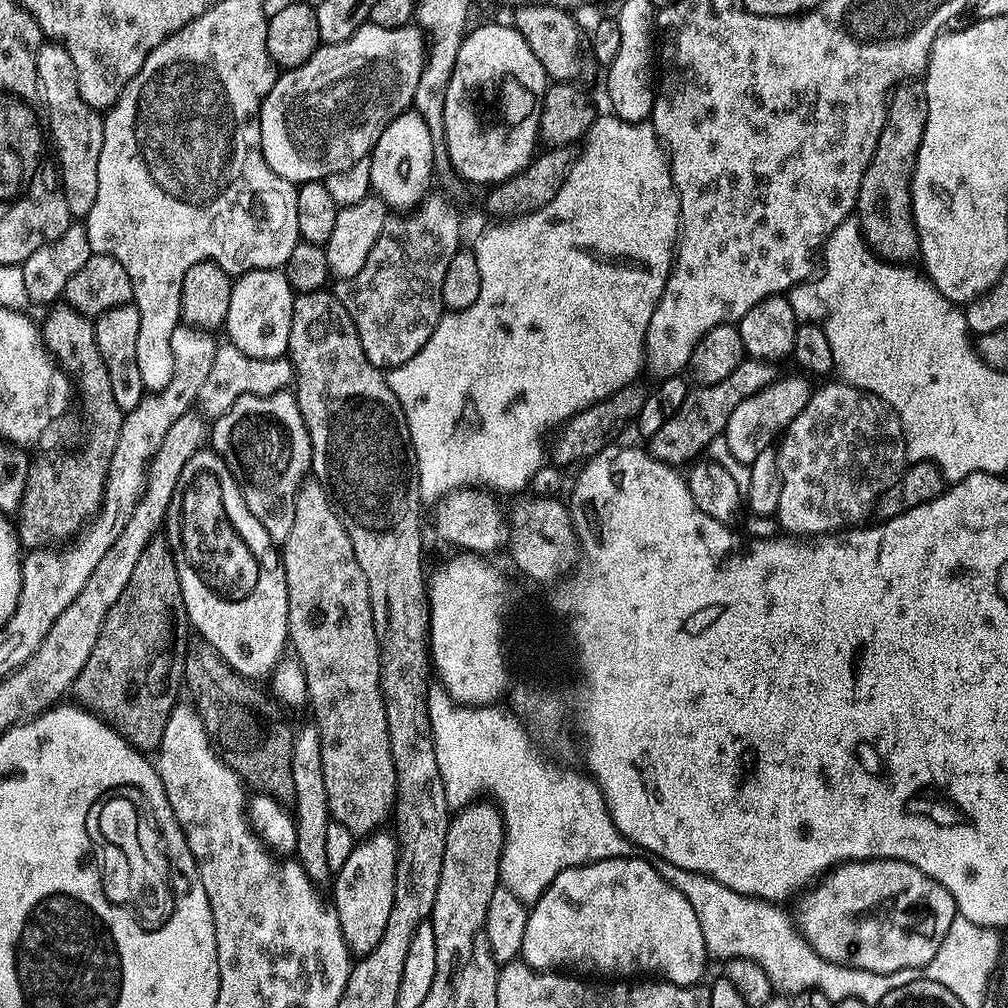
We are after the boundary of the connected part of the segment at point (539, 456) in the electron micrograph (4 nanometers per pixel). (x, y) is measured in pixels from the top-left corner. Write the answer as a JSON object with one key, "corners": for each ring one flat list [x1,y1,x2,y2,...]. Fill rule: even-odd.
{"corners":[[615,114,601,115,598,120,598,126,593,126,588,131,587,136,582,141,580,156,573,159,569,170,568,177,564,185,558,190,558,194,550,202,546,202,546,206,542,206,542,210,531,212,525,216,520,216,517,220,507,220,505,222,496,222,488,228,476,240,474,251,476,261,478,262,478,270,482,274,482,290,478,290,478,302,474,302,474,306,470,306,461,312,448,312,441,316,438,326,434,330,434,334,430,334,430,338,426,342,426,346,422,346,422,350,418,350,418,354,414,354,414,358,410,358,410,362,402,362,402,366,397,368,389,368,386,372,386,379,390,390,394,390,394,394,400,403,400,409,404,412,404,417,408,423,408,439,412,446,412,454,416,457,416,469,420,475,420,499,428,502,428,500,443,501,449,493,455,492,460,488,478,488,481,490,491,490,493,493,500,492,520,492,523,488,527,489,531,485,534,474,539,468,544,467,546,463,546,450,544,454,544,435,553,428,559,429,574,414,578,414,582,409,588,408,595,404,598,400,605,400,610,394,614,394,618,390,622,390,622,386,633,383,637,379,636,376,642,372,642,365,646,360,644,350,644,339,646,338,646,330,650,326,650,314,654,314,656,303,662,298,662,290,668,281,668,275,672,269,674,259,674,249,678,243,678,233,680,231,680,203,678,202,678,194,676,187,672,185,672,166,668,162,668,153,660,139,652,129,651,123,641,122,632,124,628,120,622,120]]}

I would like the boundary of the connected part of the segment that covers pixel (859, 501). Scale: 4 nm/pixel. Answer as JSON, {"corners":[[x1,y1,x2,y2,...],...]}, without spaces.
{"corners":[[843,382,836,384,824,384,821,388,817,387,812,396,806,402,806,406,800,413,788,423,782,435,778,440,778,447,775,449,776,465,780,475,780,493,778,494,778,510,775,519,779,527,785,533,791,534,796,538,807,538,809,536,822,536,829,532,843,532,847,529,854,528,865,523,864,520,868,515,877,511,882,494,894,486,894,482,900,480,905,468,909,467,910,461,906,454,906,442,904,441,904,431,900,429,900,419,888,405,882,403,877,396,871,396,869,392,864,392,860,388,855,388]]}

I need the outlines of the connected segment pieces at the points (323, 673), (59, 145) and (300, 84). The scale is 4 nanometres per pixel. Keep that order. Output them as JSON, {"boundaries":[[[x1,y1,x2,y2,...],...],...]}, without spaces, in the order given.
{"boundaries":[[[306,478,298,486,296,491,296,497,294,498,294,526,290,526,290,534,286,538,286,542,282,545,282,559,284,562,284,573,286,574,286,594,288,595,288,644,296,651,295,659,298,661,301,668,304,670,304,687,306,689,306,700,310,705,312,703,312,716,311,719,318,726,320,731,320,737,322,738,322,774,326,778,326,794,328,795,328,815,333,821,342,826,346,826,346,830,350,830,352,835,357,838,363,838,379,829,380,824,384,819,393,815,396,806,396,767,394,766,394,758,392,757,392,751,390,750,390,734,388,733,388,723,386,722,386,706,384,705,384,695,380,689,380,647,378,646,378,634,374,634,374,614,370,610,370,590,366,586,366,574,362,574,362,566,358,566,358,558,354,558,354,546,350,546,350,538,346,534,346,526,342,526,340,521,340,515,337,514,331,496,328,491,320,485,315,478]],[[44,42,36,52,36,78,40,81,50,140,56,143,60,185,66,194,68,215,87,218,98,198,98,158,102,155,104,116,86,103,80,93,74,58,59,42]],[[365,22,356,33,350,38,346,38,346,42,338,42,337,44,321,43,320,47,316,49,316,53,306,62,302,62,302,66,281,71,276,77,270,94,266,94,266,98,260,107,262,154,266,158,270,170,274,170,274,174,286,178,291,184,299,186,301,184,308,184,311,180,322,182,330,174,338,174,342,170,354,166,360,160,368,160,372,155,372,147,378,142,378,138,382,138,382,130,386,130,386,126,390,126,390,122,394,122,396,116,409,111,413,107,418,93,421,91,424,79,424,61,426,59,424,40,426,44,425,33,416,26,387,29,371,22]]]}

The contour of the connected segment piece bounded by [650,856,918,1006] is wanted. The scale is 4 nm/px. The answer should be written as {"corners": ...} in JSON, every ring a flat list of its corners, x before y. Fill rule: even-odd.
{"corners":[[652,856,650,864,656,869,657,876,679,892,688,907,694,910,696,926,704,939,705,949,711,955,713,952,720,962,736,957,758,962,758,966,766,970,766,978,770,978,773,989,779,993,795,994,817,988,833,1002,853,996,865,1006,879,1006,882,998,890,994,890,990,898,990,898,986,906,986,906,982,918,979,917,969,914,968,878,974,874,970,851,968,823,960,801,933,797,921,793,917,791,920,780,909,783,907,767,900,755,900,752,896,738,894,730,890,730,886,714,882,714,878,682,870,682,866,674,866,674,862,666,862,666,858,661,856]]}

